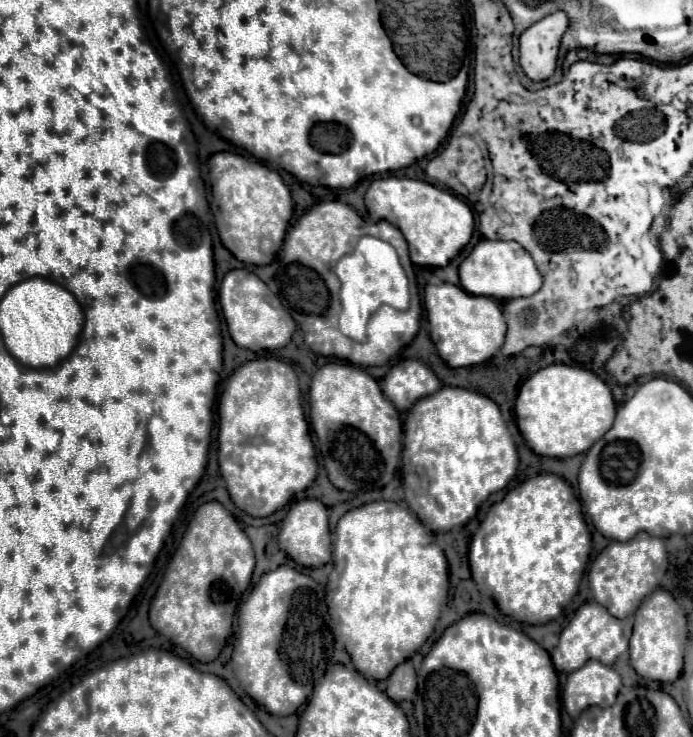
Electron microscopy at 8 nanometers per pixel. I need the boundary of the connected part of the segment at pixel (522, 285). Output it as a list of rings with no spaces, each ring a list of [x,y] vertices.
[[[481,239],[471,255],[459,267],[461,287],[471,295],[483,295],[493,299],[531,297],[541,289],[543,277],[535,267],[533,257],[517,241],[491,241]]]

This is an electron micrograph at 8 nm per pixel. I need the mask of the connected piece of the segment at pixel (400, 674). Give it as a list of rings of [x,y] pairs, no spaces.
[[[409,661],[399,663],[391,677],[387,677],[387,695],[393,701],[403,701],[403,699],[411,699],[415,695],[417,689],[417,679],[415,679],[415,669]]]

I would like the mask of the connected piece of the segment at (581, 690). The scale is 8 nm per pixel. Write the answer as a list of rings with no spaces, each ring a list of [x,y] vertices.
[[[587,661],[575,673],[569,673],[563,689],[563,705],[567,713],[575,719],[579,713],[591,705],[609,707],[621,689],[621,677],[613,667],[599,661]]]

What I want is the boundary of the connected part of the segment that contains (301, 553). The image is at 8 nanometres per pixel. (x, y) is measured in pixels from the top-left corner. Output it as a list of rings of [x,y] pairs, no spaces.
[[[301,499],[291,505],[287,517],[281,523],[279,547],[299,565],[305,567],[323,567],[331,559],[331,533],[327,507],[319,499]]]

